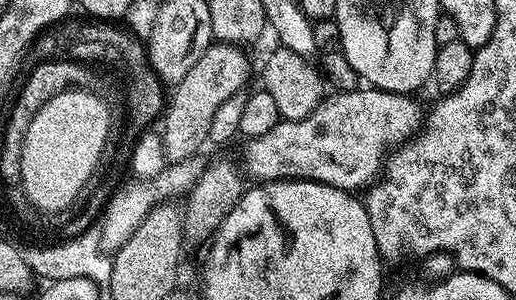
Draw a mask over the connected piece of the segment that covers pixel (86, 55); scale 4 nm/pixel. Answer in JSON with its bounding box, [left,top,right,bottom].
[32,17,168,137]

